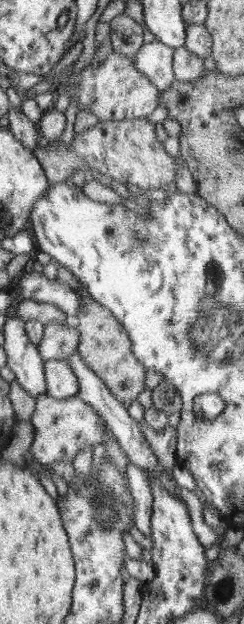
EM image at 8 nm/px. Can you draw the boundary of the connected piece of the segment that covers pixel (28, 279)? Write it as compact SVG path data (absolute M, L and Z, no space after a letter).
M22 269L18 277L17 287L21 289L24 300L49 302L65 311L72 320L81 309L81 294L67 284L57 280L49 280L41 273L33 273L32 269Z

